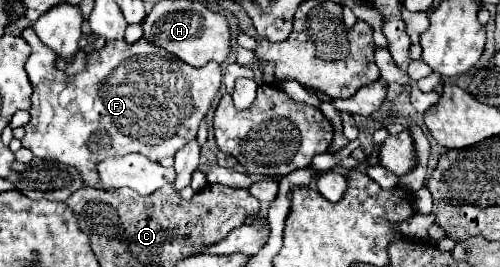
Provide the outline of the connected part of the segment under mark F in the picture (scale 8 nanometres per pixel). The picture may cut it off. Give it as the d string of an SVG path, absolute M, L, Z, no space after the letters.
M33 28L23 30L23 40L31 46L31 56L25 64L27 76L33 84L31 98L31 120L25 126L25 138L21 140L37 158L55 160L65 166L75 166L87 186L99 184L99 174L95 164L109 156L125 156L131 152L155 158L157 162L165 156L173 156L181 146L197 136L199 122L207 114L219 86L223 80L223 70L217 62L209 62L203 68L193 68L167 50L153 46L145 38L135 44L125 44L125 40L111 40L101 50L93 52L87 62L87 70L77 76L67 76L55 68L53 50L47 48L33 32Z

